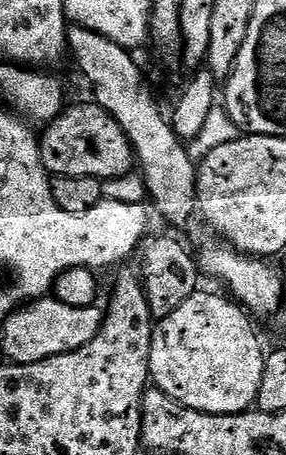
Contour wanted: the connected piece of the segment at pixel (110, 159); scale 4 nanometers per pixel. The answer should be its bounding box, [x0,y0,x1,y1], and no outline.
[39,101,133,179]

